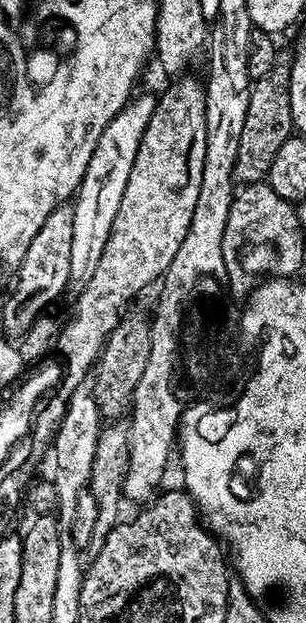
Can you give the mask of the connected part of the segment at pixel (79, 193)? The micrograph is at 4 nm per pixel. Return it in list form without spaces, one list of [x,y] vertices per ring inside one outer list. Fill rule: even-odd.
[[[136,95],[118,116],[107,122],[107,130],[99,134],[91,162],[87,162],[87,174],[83,174],[72,201],[75,227],[71,237],[71,274],[65,293],[66,299],[71,302],[84,292],[95,270],[99,270],[99,258],[103,258],[115,214],[119,214],[119,202],[123,202],[123,190],[127,190],[127,178],[131,178],[131,166],[135,166],[135,154],[139,150],[143,130],[147,130],[147,122],[151,122],[156,105],[156,95]]]

